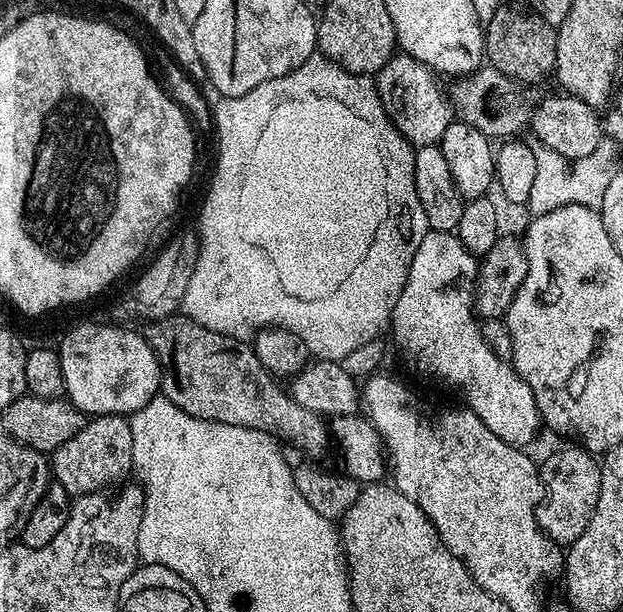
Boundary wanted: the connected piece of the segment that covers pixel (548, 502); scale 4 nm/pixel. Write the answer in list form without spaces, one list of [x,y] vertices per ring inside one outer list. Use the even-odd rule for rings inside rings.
[[[581,448],[570,449],[574,450],[558,450],[540,462],[544,493],[538,506],[538,527],[559,544],[574,542],[580,532],[588,528],[588,520],[592,520],[596,500],[600,496],[602,479],[602,467],[595,455]]]

